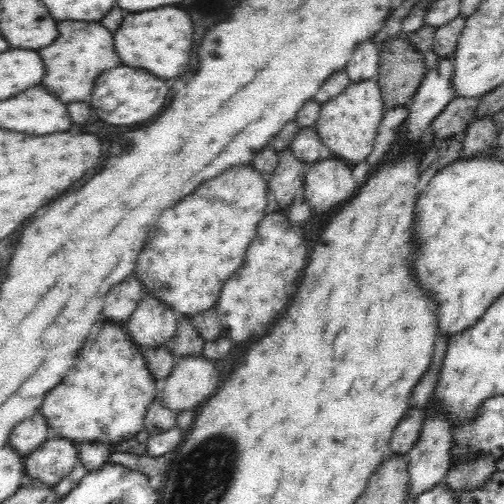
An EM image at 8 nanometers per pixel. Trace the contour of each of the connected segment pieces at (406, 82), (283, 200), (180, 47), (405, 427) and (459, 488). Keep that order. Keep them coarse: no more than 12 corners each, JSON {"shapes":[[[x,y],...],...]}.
{"shapes":[[[403,32],[383,42],[384,110],[404,106],[428,67]],[[289,146],[267,177],[284,210],[301,194],[309,166]],[[164,6],[112,34],[124,66],[156,78],[188,70],[192,24]],[[411,406],[394,430],[392,450],[406,456],[425,419]],[[491,456],[451,466],[446,482],[457,497],[496,472]]]}

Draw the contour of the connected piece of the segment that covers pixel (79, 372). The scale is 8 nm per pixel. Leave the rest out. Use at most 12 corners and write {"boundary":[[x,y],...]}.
{"boundary":[[126,322],[40,406],[50,434],[120,442],[159,397]]}

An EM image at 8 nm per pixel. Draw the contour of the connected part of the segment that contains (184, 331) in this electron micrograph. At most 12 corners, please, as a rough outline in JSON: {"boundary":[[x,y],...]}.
{"boundary":[[180,315],[165,346],[176,358],[202,354],[207,340],[194,319]]}

